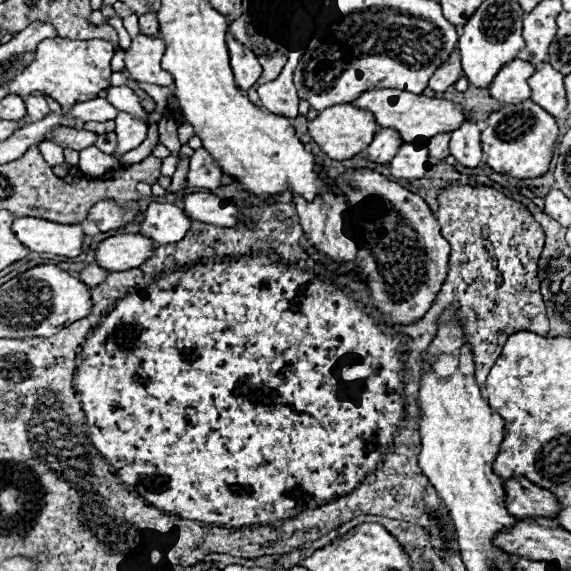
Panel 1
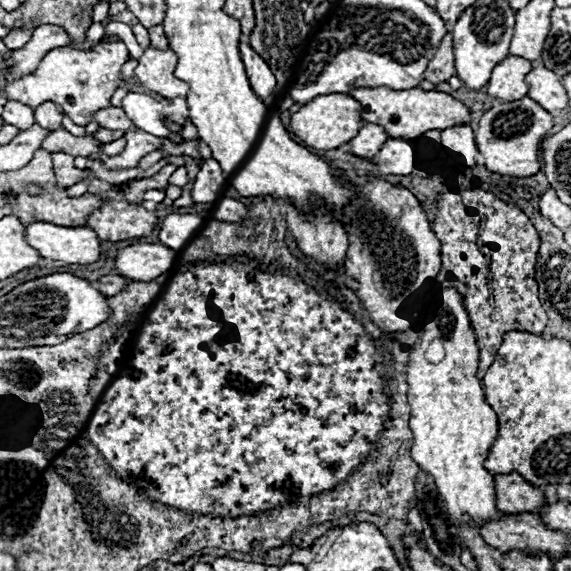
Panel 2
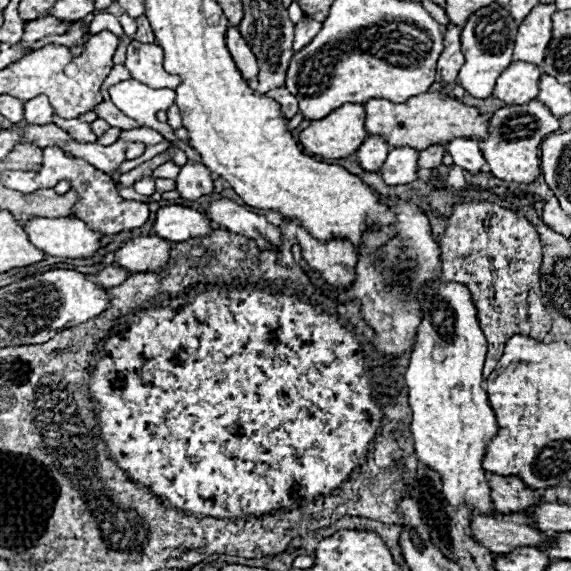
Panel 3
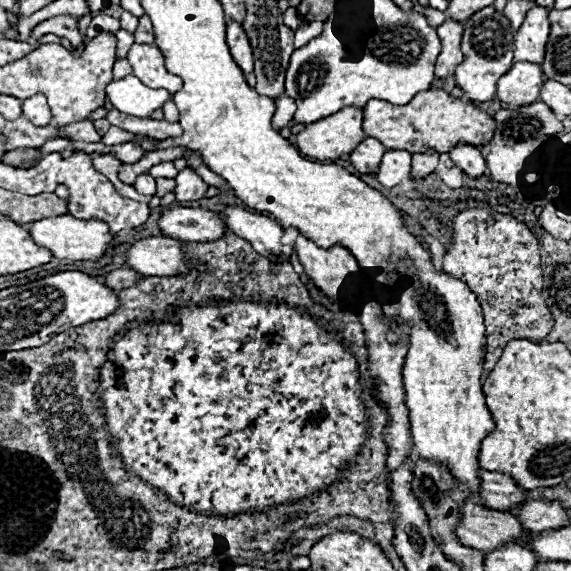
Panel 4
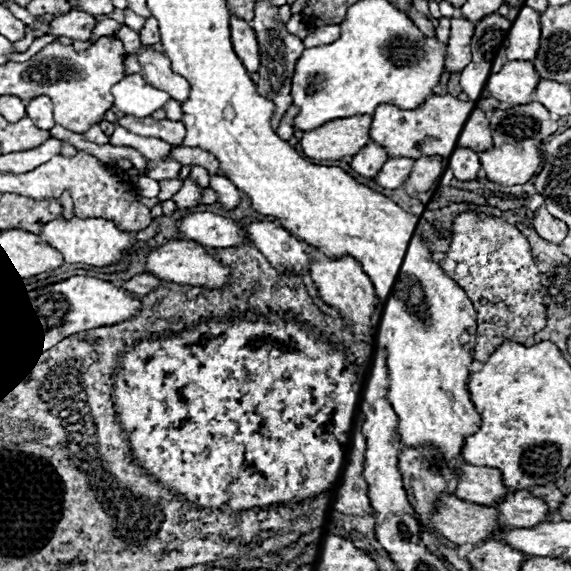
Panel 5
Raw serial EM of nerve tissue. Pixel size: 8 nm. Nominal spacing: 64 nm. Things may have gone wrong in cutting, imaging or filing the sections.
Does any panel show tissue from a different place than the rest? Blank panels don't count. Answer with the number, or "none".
none

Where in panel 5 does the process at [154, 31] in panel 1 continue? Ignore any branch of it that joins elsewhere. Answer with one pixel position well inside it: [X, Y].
[150, 35]

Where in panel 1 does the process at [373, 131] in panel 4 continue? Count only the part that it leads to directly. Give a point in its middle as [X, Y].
[417, 118]

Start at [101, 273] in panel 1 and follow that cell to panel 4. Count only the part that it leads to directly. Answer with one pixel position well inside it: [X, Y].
[122, 279]

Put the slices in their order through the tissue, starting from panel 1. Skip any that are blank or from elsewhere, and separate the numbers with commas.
1, 2, 3, 4, 5

